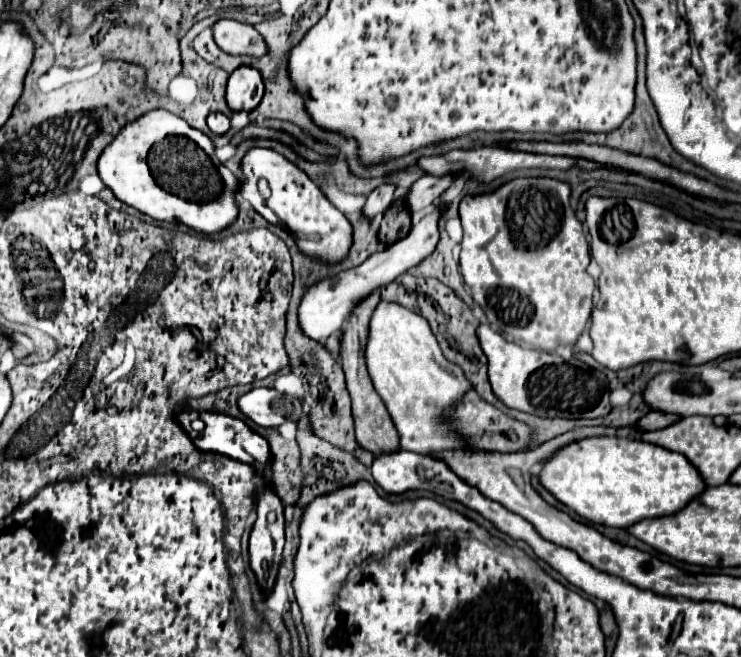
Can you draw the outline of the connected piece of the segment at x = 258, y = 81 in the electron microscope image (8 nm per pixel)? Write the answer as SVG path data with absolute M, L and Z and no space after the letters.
M240 66L230 74L226 100L234 112L240 110L252 112L260 104L262 94L264 94L264 82L256 68Z

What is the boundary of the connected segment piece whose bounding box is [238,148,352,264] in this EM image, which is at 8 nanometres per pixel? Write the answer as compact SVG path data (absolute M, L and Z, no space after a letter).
M250 148L242 162L240 162L240 184L238 184L238 192L242 194L244 200L248 200L252 204L252 208L264 216L270 224L274 226L282 226L286 228L294 238L296 244L300 246L300 250L308 256L318 256L322 262L326 264L338 264L342 258L346 258L350 244L352 244L352 226L346 220L346 216L320 192L320 188L292 162L288 162L282 154L278 154L276 150L270 148Z

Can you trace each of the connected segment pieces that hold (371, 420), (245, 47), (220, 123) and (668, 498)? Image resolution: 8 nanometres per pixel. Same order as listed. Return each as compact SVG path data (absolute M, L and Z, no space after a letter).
M372 292L368 294L364 300L360 300L356 304L356 308L352 310L352 314L348 316L346 324L342 326L342 338L340 338L340 360L342 360L342 370L346 374L346 386L348 392L352 396L352 412L354 412L354 424L356 424L356 442L372 452L372 456L380 456L380 454L390 454L390 452L398 452L400 450L400 436L398 430L382 402L382 398L376 394L370 378L368 378L368 370L364 366L364 342L368 338L366 330L368 330L368 322L372 316L372 310L378 306L380 302L380 292Z
M218 20L212 26L214 42L226 52L226 54L248 54L248 56L262 56L266 46L264 40L260 40L260 34L254 26L238 22L238 20Z
M210 114L208 116L208 128L214 132L214 134L224 134L228 128L230 128L230 120L228 116L224 114Z
M592 436L566 444L544 462L538 480L578 516L612 528L628 528L646 518L678 512L706 488L682 454L618 436Z

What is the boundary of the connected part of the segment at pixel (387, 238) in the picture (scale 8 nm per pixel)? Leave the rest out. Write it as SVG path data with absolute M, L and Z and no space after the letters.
M398 198L392 202L392 206L384 212L384 218L380 222L378 238L382 244L396 242L404 238L410 232L410 210L404 198Z

